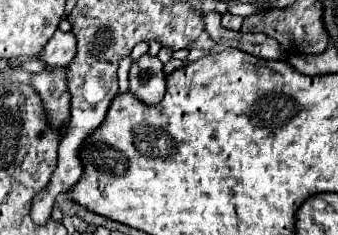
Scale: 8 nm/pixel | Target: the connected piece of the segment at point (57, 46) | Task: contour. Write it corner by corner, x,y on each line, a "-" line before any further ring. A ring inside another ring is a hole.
57,30
57,34
53,34
53,38
39,52
39,60
45,64
45,70
67,68
75,56
75,42
77,40
71,32

